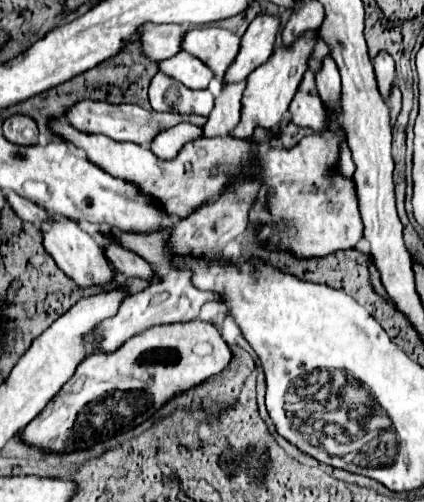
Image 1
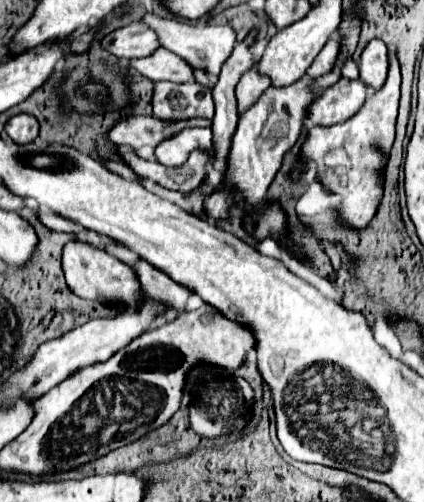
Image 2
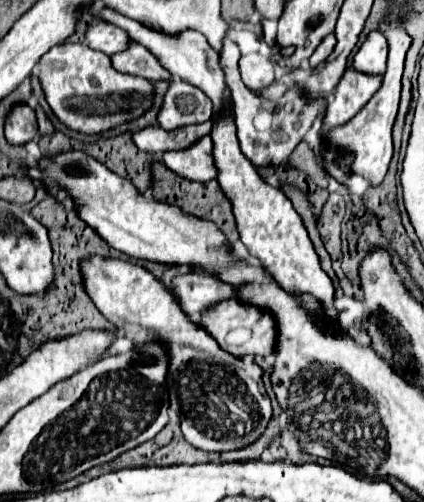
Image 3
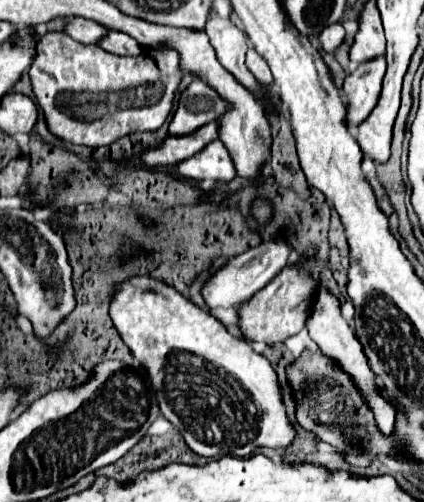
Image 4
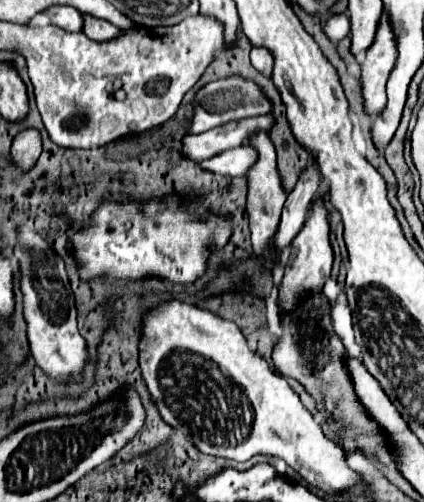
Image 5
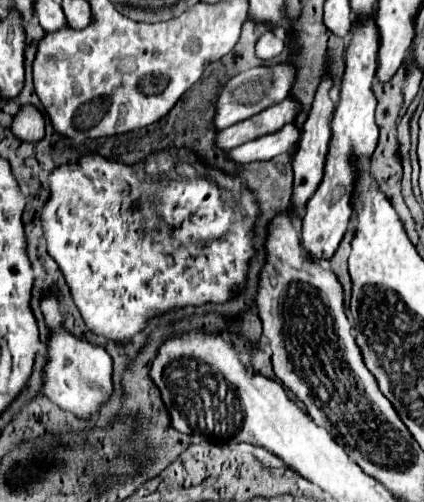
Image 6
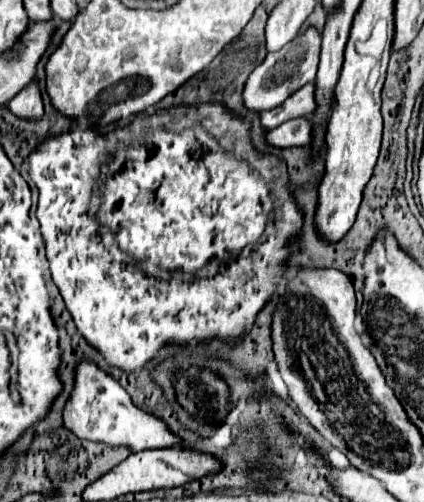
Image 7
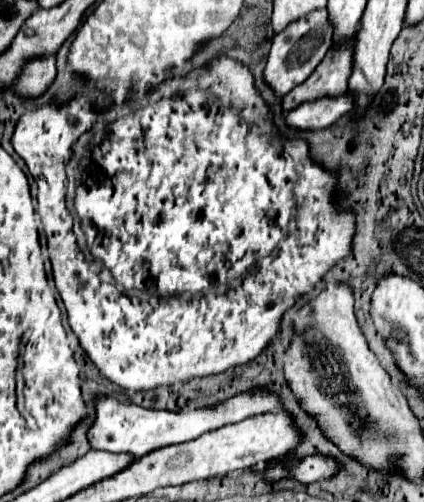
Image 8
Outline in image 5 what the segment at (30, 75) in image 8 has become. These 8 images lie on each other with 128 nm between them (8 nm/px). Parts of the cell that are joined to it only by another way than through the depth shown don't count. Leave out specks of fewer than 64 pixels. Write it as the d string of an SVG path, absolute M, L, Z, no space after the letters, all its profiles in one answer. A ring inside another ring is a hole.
M22 130L14 138L10 162L14 162L18 170L32 170L40 152L42 152L42 142L40 142L38 130Z

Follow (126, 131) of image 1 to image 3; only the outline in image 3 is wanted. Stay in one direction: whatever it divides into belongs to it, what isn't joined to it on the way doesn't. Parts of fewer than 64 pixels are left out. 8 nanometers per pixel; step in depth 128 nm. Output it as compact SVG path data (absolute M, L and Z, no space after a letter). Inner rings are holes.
M212 122L190 124L178 130L166 132L160 126L146 126L132 134L132 142L140 152L166 152L166 150L182 150L194 144L198 138L206 136L212 130Z

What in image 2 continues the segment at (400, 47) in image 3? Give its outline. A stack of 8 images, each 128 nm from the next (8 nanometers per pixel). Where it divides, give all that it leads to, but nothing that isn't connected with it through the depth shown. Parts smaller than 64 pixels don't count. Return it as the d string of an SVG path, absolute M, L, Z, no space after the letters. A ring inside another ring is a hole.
M390 52L390 72L388 72L388 80L384 84L382 90L370 94L362 106L362 110L358 114L354 114L354 118L338 124L338 126L312 126L308 130L306 142L302 144L300 150L300 160L302 162L314 162L316 164L316 180L320 184L324 184L324 188L332 194L338 194L340 206L338 206L338 218L340 224L346 228L354 228L354 230L364 230L370 224L370 218L374 218L376 210L378 210L378 202L382 198L382 182L384 182L384 154L390 152L390 146L394 142L396 136L396 114L398 114L398 100L400 100L400 66L396 60L396 54Z

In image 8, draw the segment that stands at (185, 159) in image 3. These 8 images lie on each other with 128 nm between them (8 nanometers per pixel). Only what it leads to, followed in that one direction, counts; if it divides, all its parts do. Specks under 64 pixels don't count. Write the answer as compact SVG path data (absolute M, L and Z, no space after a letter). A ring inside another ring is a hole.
M344 94L340 98L322 98L316 102L304 102L286 116L288 130L324 130L332 126L340 116L352 108L352 96Z

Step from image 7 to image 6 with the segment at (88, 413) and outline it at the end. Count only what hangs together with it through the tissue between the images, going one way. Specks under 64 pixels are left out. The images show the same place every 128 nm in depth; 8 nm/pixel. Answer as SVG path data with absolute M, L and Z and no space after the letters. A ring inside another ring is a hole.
M48 282L42 290L40 310L44 314L44 324L48 330L46 336L46 362L44 362L44 394L64 410L70 410L78 418L90 418L104 400L108 400L112 392L112 358L102 346L96 346L84 338L74 336L64 326L62 316L62 298L60 292L54 290L54 284Z

